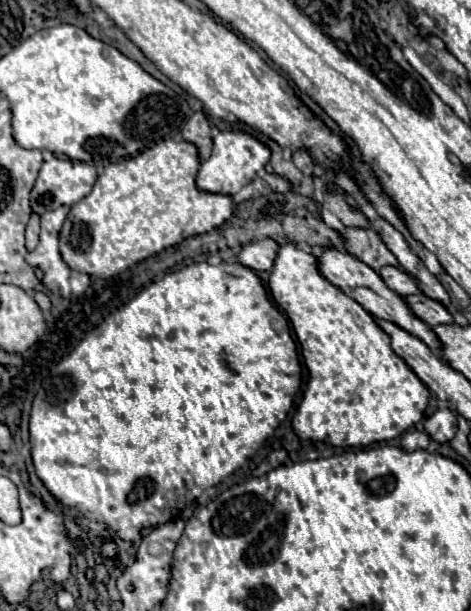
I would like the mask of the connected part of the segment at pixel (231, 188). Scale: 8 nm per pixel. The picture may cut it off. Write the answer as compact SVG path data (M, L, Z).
M220 131L214 137L214 149L210 159L206 159L196 175L196 187L206 193L220 193L220 195L236 195L244 185L248 185L258 171L266 167L270 159L270 151L266 145L256 141L254 137L246 133L230 133L230 131Z

